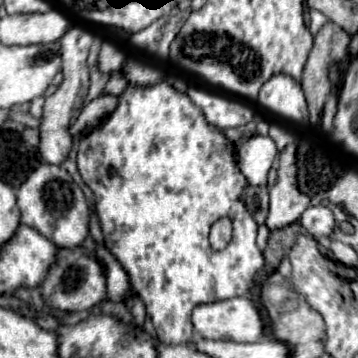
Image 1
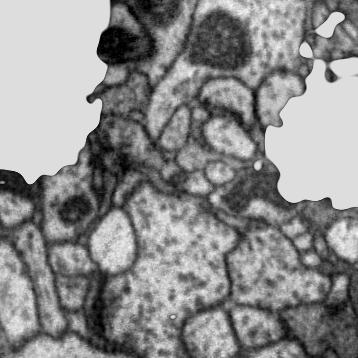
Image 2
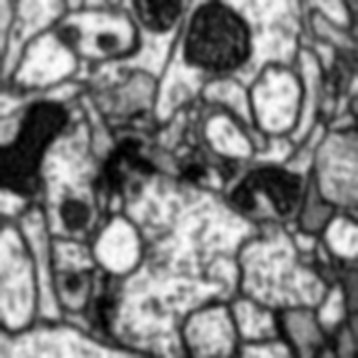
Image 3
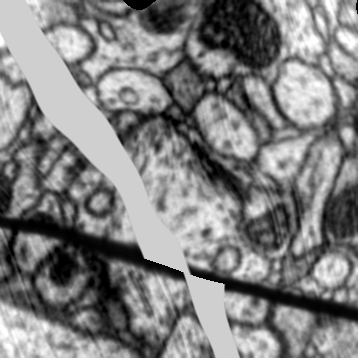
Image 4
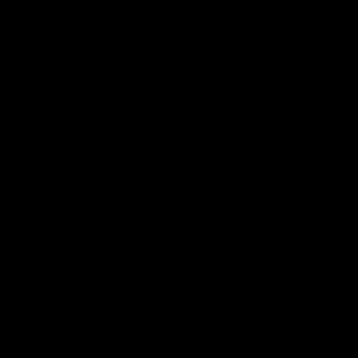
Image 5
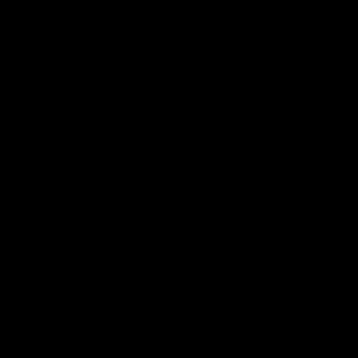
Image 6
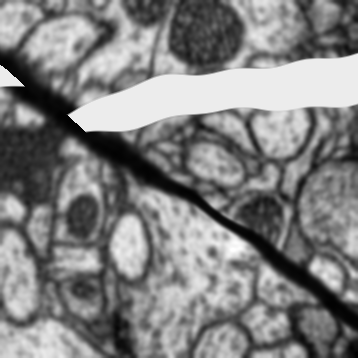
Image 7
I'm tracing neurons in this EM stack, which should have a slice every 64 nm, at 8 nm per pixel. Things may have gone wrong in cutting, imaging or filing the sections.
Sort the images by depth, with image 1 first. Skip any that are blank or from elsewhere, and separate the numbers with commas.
1, 4, 7, 3, 2

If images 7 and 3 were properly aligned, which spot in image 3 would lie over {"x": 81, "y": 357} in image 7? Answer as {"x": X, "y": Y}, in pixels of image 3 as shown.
{"x": 70, "y": 346}

